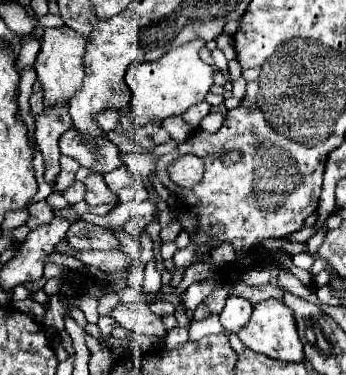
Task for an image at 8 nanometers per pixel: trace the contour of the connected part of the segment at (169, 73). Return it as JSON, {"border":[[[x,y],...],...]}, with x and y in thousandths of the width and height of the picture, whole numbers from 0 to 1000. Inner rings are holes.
{"border":[[[555,107],[532,123],[497,128],[451,165],[387,165],[370,181],[364,219],[382,245],[376,299],[387,315],[387,336],[416,336],[439,320],[474,320],[486,309],[520,309],[549,283],[590,267],[613,229],[613,181],[584,165],[578,133],[590,128],[590,107]],[[503,261],[503,272],[491,272]]]}

